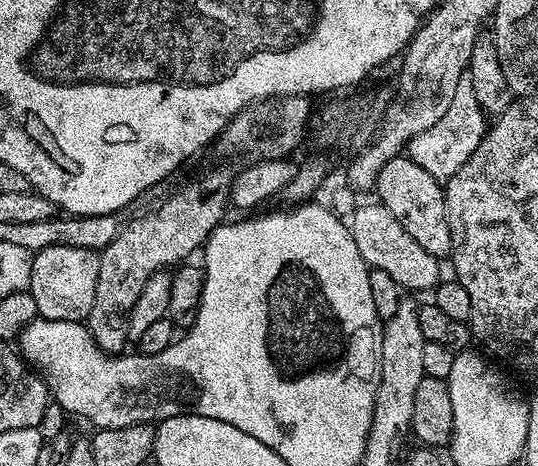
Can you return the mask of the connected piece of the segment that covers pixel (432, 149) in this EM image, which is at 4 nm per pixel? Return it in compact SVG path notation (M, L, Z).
M464 76L460 84L456 84L456 96L452 96L448 112L444 112L444 116L440 116L440 120L436 120L432 128L420 132L410 141L408 156L416 164L420 164L420 168L424 168L428 176L445 180L460 172L460 168L464 168L464 160L468 160L468 156L476 152L487 129L488 115L483 110L480 100L476 100L476 92L472 92L469 77Z

